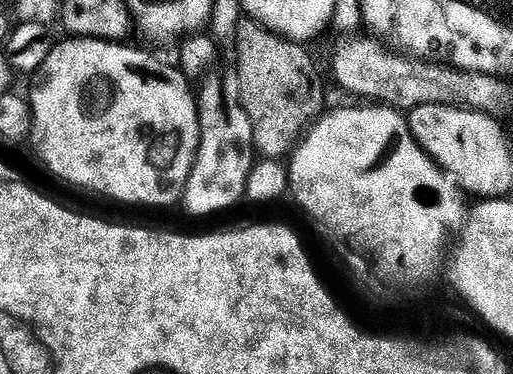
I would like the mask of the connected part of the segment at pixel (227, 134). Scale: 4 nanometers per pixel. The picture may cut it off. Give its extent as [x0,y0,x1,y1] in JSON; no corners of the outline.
[181,74,257,216]

